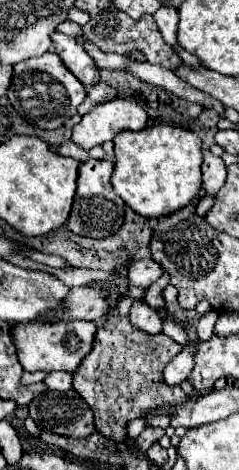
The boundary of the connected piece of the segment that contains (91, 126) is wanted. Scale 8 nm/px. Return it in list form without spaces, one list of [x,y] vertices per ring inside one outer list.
[[[109,100],[95,106],[83,116],[83,120],[73,128],[73,142],[85,150],[99,146],[125,128],[143,130],[149,124],[147,112],[131,100]]]

